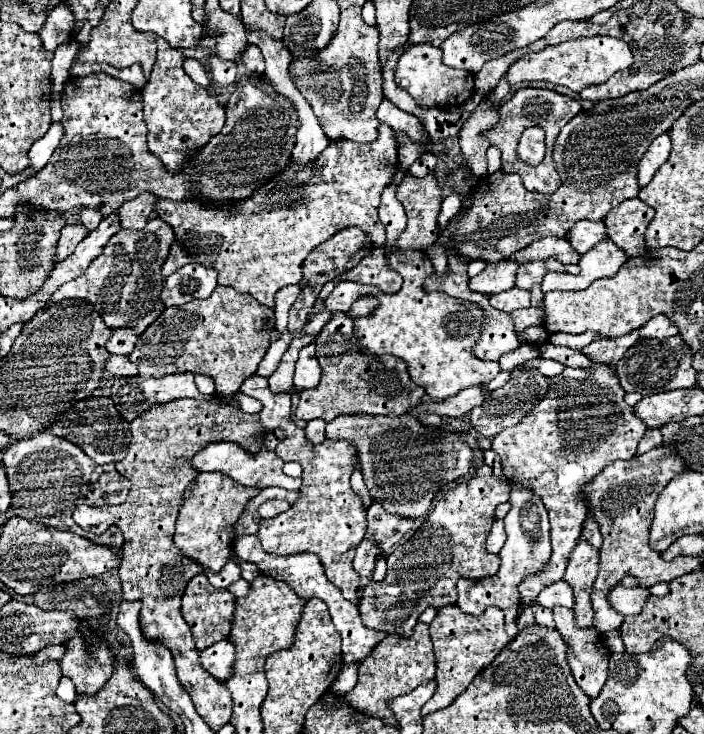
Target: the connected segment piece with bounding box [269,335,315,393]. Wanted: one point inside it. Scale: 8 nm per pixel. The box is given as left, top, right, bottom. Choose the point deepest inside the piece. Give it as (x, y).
(282, 380)

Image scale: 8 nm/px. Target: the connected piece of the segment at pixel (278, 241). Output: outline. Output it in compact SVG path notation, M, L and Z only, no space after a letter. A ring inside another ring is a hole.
M381 123L377 129L377 139L373 143L355 143L355 141L329 141L321 157L313 167L297 167L293 159L285 165L285 169L269 179L261 189L257 189L251 197L239 199L231 209L219 209L215 205L201 205L197 201L157 201L157 215L169 223L175 231L177 243L187 251L191 261L201 263L205 267L213 267L219 273L219 283L237 289L239 293L253 295L259 303L273 309L275 293L285 287L301 281L301 263L319 243L327 241L331 235L345 227L359 227L369 235L373 247L381 247L385 243L385 231L377 217L379 201L383 189L391 183L393 175L399 169L397 159L397 137L395 131Z

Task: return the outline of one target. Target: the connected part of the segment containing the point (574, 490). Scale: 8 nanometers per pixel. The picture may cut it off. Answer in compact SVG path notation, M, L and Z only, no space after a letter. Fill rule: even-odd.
M593 363L587 369L565 367L561 375L549 377L549 391L533 405L529 415L515 427L507 427L491 439L491 449L501 455L503 475L507 481L521 481L531 487L543 501L551 521L551 559L545 571L537 571L523 579L519 593L529 605L539 591L565 573L567 559L575 547L583 521L589 515L581 491L589 479L617 459L631 459L647 427L633 415L633 407L625 403L625 391L619 385L615 367L609 363Z

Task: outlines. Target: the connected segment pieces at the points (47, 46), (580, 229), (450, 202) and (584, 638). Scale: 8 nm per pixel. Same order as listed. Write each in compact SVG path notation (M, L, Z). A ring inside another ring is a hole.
M59 3L47 13L45 27L37 31L43 49L45 51L55 51L59 43L65 43L73 37L73 13L69 11L67 3Z
M579 221L567 235L571 247L577 251L577 253L587 253L589 249L595 247L597 241L601 239L607 239L605 235L605 225L599 221Z
M451 191L451 195L443 199L441 213L439 213L439 227L441 229L447 225L449 219L453 219L453 215L457 215L457 211L461 209L461 203L463 203L463 195L459 191Z
M553 607L553 615L555 615L555 627L561 631L565 643L569 645L567 649L567 661L571 667L571 673L577 681L577 685L583 689L583 693L587 697L597 697L597 693L601 691L601 687L607 681L607 663L609 663L609 651L601 641L601 635L595 629L581 629L577 627L577 621L573 619L573 609L565 609L565 607Z

